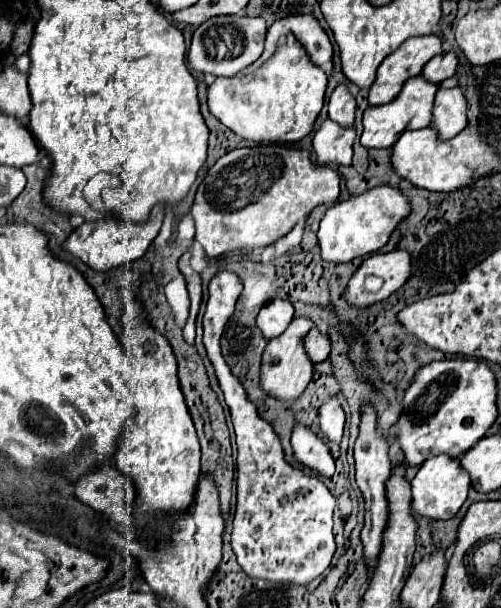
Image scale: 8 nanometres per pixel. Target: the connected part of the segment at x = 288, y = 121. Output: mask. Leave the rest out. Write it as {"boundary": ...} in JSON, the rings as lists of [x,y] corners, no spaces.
{"boundary":[[[275,21],[267,33],[265,51],[257,63],[249,65],[235,77],[217,77],[207,91],[207,105],[227,129],[249,141],[297,143],[311,133],[313,123],[323,107],[327,75],[317,67],[295,35]]]}

